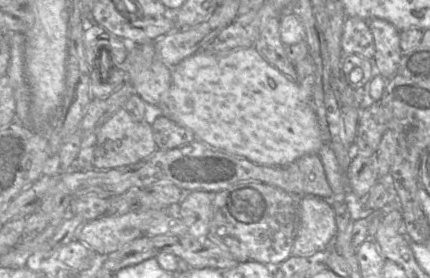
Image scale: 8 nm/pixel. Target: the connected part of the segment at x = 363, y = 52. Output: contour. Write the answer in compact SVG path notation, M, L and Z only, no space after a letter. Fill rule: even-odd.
M346 17L341 36L344 55L356 54L370 61L372 76L378 75L374 61L375 45L367 21L359 17Z

